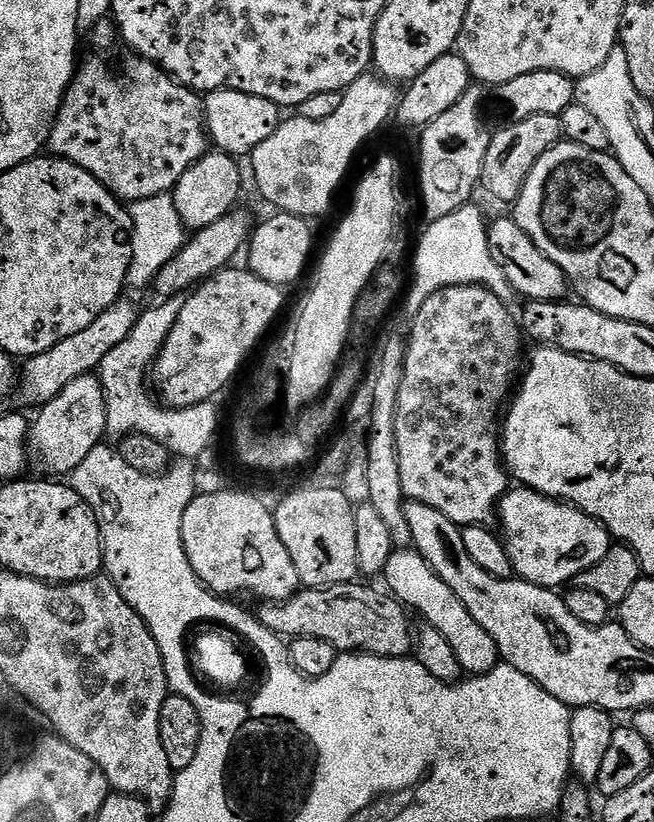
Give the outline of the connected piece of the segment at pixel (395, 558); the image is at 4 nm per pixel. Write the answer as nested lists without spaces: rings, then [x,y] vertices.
[[[411,547],[393,551],[390,562],[384,567],[382,580],[388,583],[385,584],[387,591],[405,608],[413,613],[421,612],[423,619],[430,626],[434,626],[434,630],[438,630],[438,634],[442,634],[446,642],[450,642],[450,646],[454,646],[454,652],[458,654],[458,660],[465,673],[484,676],[501,663],[500,651],[494,638],[490,638],[490,634],[486,634],[486,630],[482,630],[482,626],[474,622],[470,610],[466,610],[458,594],[454,594],[454,590],[450,590],[450,586],[446,586],[442,578],[438,578],[438,574],[419,551]]]

